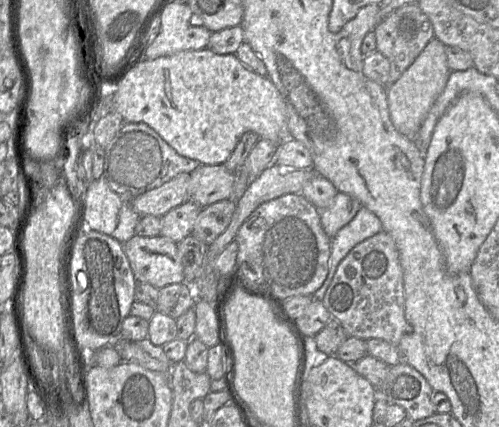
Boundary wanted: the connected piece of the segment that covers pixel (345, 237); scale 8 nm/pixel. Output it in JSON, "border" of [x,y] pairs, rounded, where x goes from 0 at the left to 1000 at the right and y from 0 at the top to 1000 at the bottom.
{"border":[[[723,485],[713,506],[665,557],[661,628],[643,674],[629,686],[627,703],[647,705],[677,621],[719,569],[768,541],[762,513],[739,489]]]}

